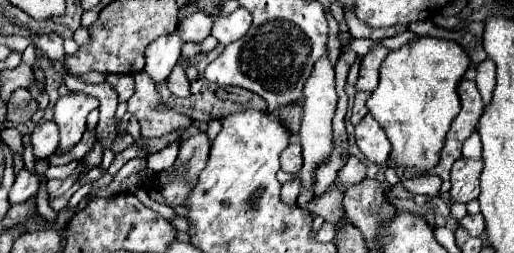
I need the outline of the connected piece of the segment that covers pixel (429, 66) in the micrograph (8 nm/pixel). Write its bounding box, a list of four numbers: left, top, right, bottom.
[366,35,472,169]

